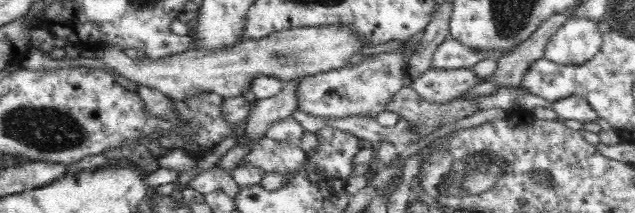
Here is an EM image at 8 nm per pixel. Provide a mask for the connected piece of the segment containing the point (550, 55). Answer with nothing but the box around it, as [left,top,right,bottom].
[544,18,603,65]

